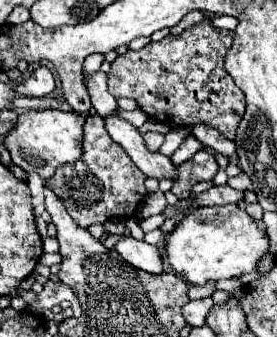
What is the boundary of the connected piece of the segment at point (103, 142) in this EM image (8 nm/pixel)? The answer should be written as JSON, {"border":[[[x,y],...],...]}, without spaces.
{"border":[[[101,115],[87,117],[83,125],[83,153],[75,163],[63,165],[57,173],[47,179],[47,185],[59,199],[65,199],[67,213],[81,225],[89,227],[93,223],[105,223],[109,219],[129,219],[135,215],[141,201],[147,197],[145,175],[137,169],[131,157],[117,145],[105,125]]]}

